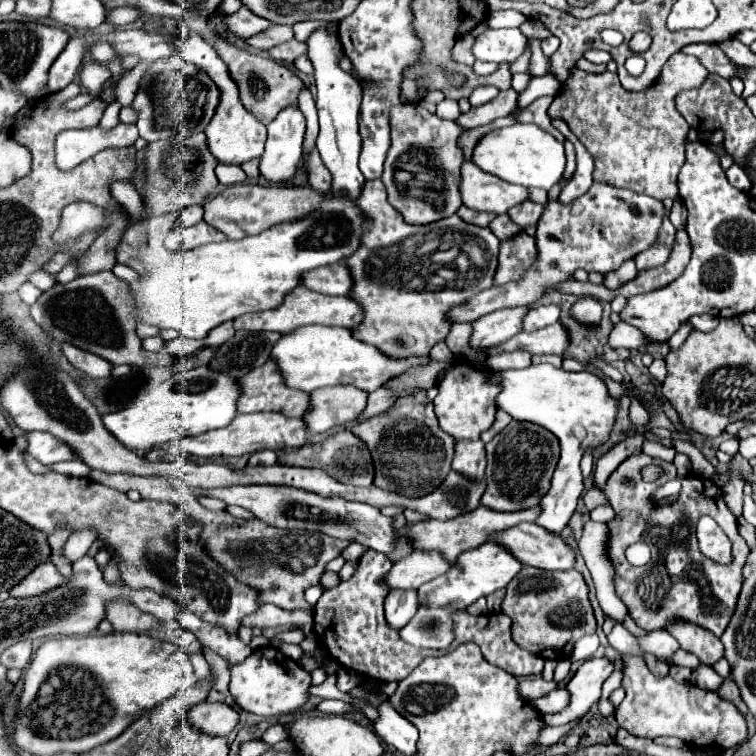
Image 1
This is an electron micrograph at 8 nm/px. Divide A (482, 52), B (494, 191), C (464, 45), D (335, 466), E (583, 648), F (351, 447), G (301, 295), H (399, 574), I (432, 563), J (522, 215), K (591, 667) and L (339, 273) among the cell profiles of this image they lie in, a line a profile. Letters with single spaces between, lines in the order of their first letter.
A
B
C
D F
E
G
H I
J
K
L

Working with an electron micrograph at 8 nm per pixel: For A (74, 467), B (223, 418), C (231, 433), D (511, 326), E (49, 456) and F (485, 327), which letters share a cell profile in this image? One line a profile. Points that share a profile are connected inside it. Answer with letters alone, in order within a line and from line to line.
A
B
C
D F
E

